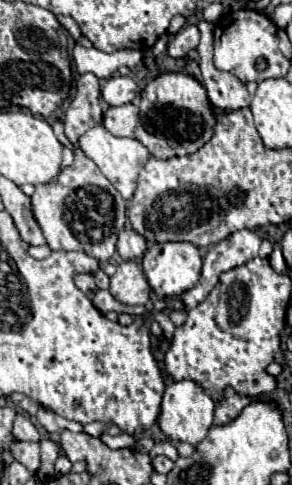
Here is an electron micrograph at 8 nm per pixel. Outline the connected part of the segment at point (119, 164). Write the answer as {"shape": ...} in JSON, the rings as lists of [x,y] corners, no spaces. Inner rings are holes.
{"shape":[[[95,125],[89,131],[85,131],[79,137],[79,147],[81,151],[97,163],[97,167],[101,169],[101,173],[115,185],[115,189],[123,195],[123,199],[131,199],[135,187],[137,187],[137,177],[139,177],[139,169],[145,165],[145,161],[149,159],[149,151],[143,143],[139,143],[137,139],[123,139],[123,137],[113,137],[103,125]]]}

